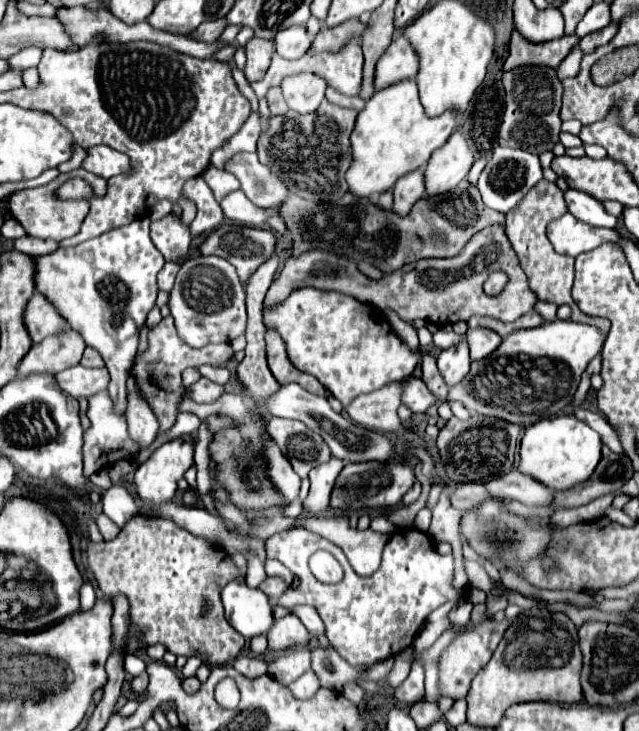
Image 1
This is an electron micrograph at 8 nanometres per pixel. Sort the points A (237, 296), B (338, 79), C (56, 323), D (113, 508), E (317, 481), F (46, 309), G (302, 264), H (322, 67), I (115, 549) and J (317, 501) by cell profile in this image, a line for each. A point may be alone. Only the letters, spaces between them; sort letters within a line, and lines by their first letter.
A
B H
C F
D
E J
G
I

